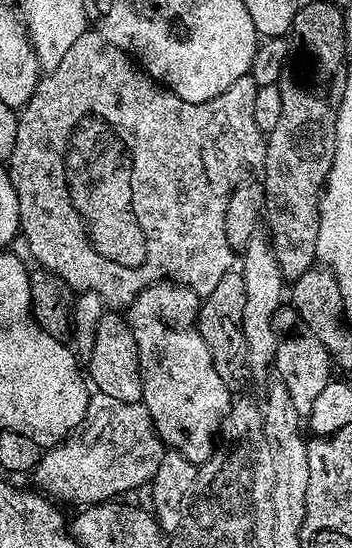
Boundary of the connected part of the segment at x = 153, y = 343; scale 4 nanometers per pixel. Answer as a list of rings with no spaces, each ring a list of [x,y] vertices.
[[[165,281],[144,290],[126,311],[126,318],[140,354],[144,408],[150,413],[154,429],[164,442],[165,448],[177,451],[179,455],[197,465],[206,462],[215,451],[220,426],[234,402],[233,392],[229,391],[226,385],[222,385],[222,377],[218,377],[214,369],[210,349],[206,349],[206,341],[202,341],[202,333],[196,324],[201,302],[201,296],[194,294],[190,288],[180,283]]]

